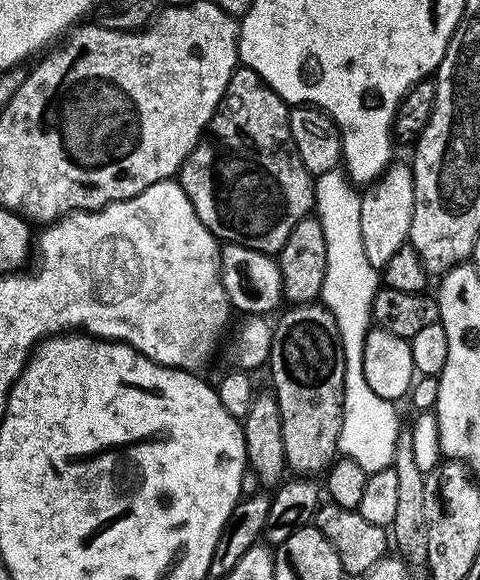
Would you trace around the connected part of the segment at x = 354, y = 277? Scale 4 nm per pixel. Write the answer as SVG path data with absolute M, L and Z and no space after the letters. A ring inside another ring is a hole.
M339 168L315 178L315 216L322 223L326 235L326 279L322 283L319 300L334 315L343 347L343 421L339 452L361 464L369 473L377 473L391 466L392 440L398 428L396 405L376 395L364 379L364 343L373 328L372 304L382 285L382 277L366 259L362 247L362 215L357 186Z

